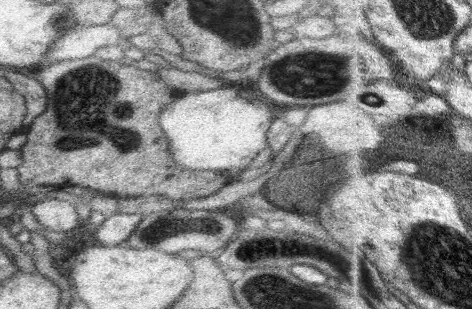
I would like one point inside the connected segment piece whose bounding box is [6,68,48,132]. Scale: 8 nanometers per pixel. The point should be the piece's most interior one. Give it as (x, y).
(33, 91)

